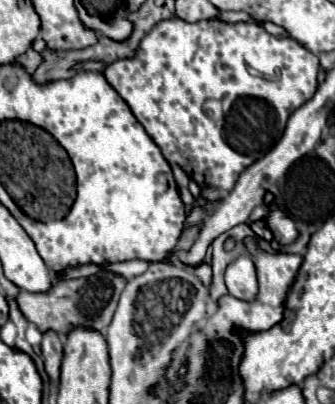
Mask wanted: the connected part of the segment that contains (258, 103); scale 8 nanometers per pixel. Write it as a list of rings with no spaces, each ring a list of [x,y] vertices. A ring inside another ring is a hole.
[[[173,17],[173,19],[167,19],[167,21],[159,21],[159,23],[141,39],[141,43],[139,43],[139,47],[137,47],[137,51],[135,51],[133,57],[117,59],[117,61],[113,61],[113,63],[107,63],[105,69],[103,69],[103,75],[105,75],[107,83],[109,83],[109,85],[123,97],[123,101],[129,105],[129,109],[131,109],[133,115],[135,115],[135,119],[145,127],[147,135],[155,141],[155,145],[161,149],[163,157],[165,157],[169,163],[179,165],[179,167],[181,167],[193,181],[197,181],[201,187],[203,187],[203,185],[209,185],[209,187],[215,187],[215,189],[227,193],[227,191],[231,191],[231,189],[235,187],[239,175],[241,175],[251,163],[255,163],[255,161],[261,159],[267,151],[271,151],[271,149],[275,147],[275,143],[281,139],[281,135],[283,135],[283,131],[285,131],[285,123],[287,123],[289,115],[291,115],[295,109],[299,109],[305,101],[309,101],[309,99],[313,97],[313,93],[315,93],[315,89],[317,89],[317,71],[319,71],[319,59],[317,59],[311,51],[307,51],[307,49],[305,49],[303,45],[299,45],[295,39],[289,39],[289,37],[279,39],[279,37],[269,35],[269,33],[267,33],[261,25],[257,25],[257,23],[225,23],[225,21],[221,21],[221,19],[207,19],[207,21],[187,23],[187,21],[179,19],[179,17]],[[249,67],[253,67],[259,75],[269,75],[269,77],[273,77],[273,75],[279,73],[281,77],[279,77],[279,79],[273,79],[273,81],[267,81],[267,79],[259,77],[259,75],[251,75],[251,73],[249,73]],[[207,99],[219,99],[219,101],[223,103],[223,119],[221,119],[221,121],[211,121],[211,119],[205,115],[203,103],[205,103]]]

